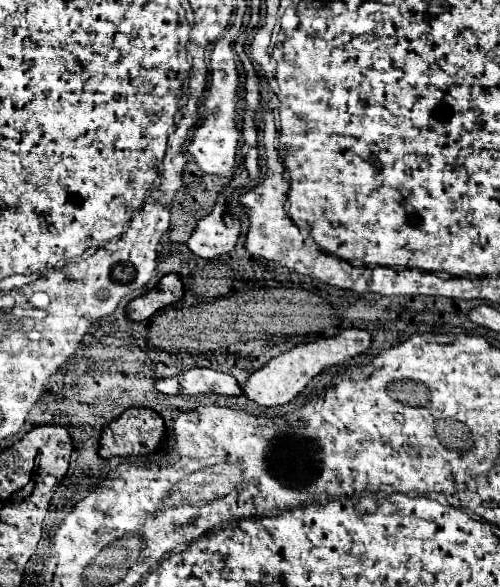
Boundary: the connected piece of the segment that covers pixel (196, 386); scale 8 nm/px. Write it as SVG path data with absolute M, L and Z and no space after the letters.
M191 368L171 378L157 380L155 388L171 396L193 396L193 394L223 394L223 396L241 396L243 388L239 382L223 372L209 368Z

